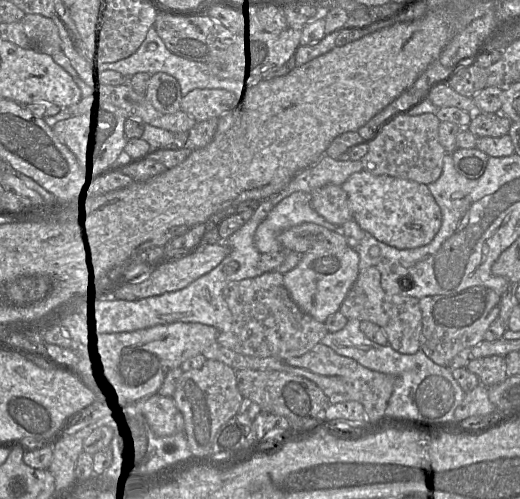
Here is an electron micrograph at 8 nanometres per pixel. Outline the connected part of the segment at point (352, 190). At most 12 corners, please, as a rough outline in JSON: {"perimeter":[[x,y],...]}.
{"perimeter":[[363,170],[341,186],[361,229],[429,244],[441,211],[425,184]]}

